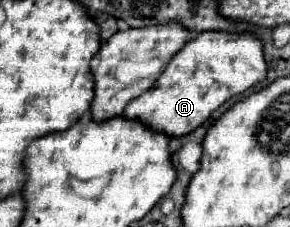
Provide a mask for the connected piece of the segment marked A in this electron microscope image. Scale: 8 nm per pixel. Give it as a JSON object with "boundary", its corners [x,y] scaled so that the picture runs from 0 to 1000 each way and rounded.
{"boundary":[[[745,132],[690,141],[586,264],[531,379],[428,476],[428,502],[434,520],[490,529],[524,573],[586,599],[634,599],[697,555],[786,432],[903,361],[917,317],[924,273],[910,256],[910,194],[883,150],[786,150]]]}

